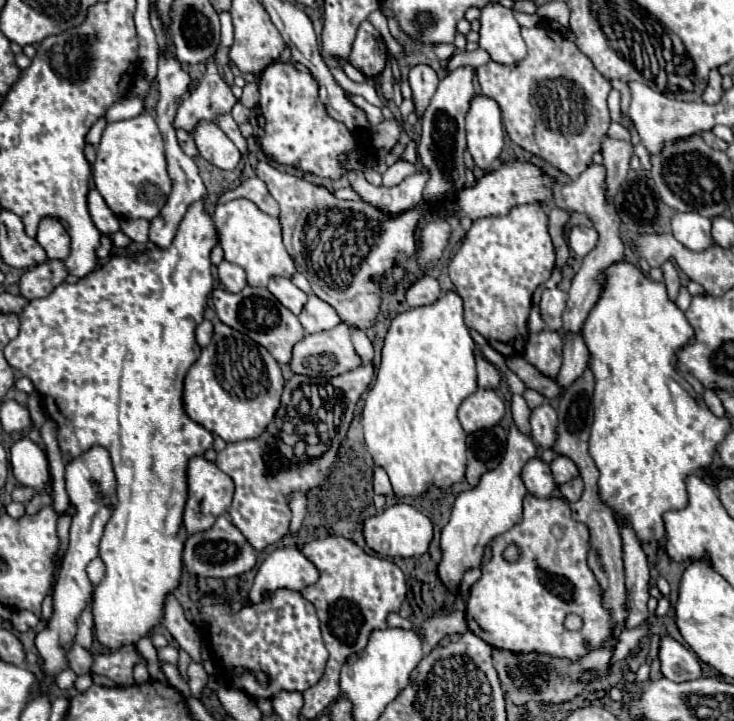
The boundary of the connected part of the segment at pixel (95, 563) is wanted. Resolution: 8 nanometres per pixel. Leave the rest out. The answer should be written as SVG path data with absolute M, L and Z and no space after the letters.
M99 556L93 559L90 565L86 567L86 573L88 573L88 577L90 577L90 581L92 581L94 585L102 581L104 571L106 571L106 567L104 567L104 563L102 563L102 559L100 559Z

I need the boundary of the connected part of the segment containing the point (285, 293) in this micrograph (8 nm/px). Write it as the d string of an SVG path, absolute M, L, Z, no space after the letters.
M272 277L268 283L268 291L286 307L290 309L294 315L300 315L302 307L306 305L308 295L304 291L300 291L290 279L286 277Z

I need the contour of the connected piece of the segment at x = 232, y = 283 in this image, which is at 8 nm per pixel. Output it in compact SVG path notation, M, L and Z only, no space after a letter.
M222 261L218 265L218 275L220 275L220 281L224 283L224 287L232 293L238 293L246 287L246 271L242 271L242 267L238 267L234 263Z

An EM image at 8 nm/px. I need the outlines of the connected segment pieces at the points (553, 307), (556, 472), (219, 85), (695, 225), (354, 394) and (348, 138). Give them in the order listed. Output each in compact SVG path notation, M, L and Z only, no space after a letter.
M544 289L542 293L542 301L540 301L540 309L542 309L542 317L546 321L546 327L552 331L560 331L562 329L562 313L566 307L566 293L556 289Z
M564 455L556 457L556 459L550 463L550 467L552 467L554 481L556 481L558 485L560 485L560 483L566 483L566 481L570 481L570 479L574 479L574 477L578 477L578 475L580 475L580 471L578 471L576 463L574 463L572 459L564 457Z
M213 56L206 61L206 73L194 93L190 93L178 107L174 127L186 129L194 127L198 119L214 121L220 113L230 113L238 99L232 95L230 87L224 83L216 69L216 59Z
M676 213L672 233L690 251L704 251L714 243L710 235L710 219L698 213Z
M366 363L366 365L360 365L348 373L331 378L330 383L342 391L342 395L347 401L344 421L342 421L344 427L346 427L346 423L350 423L352 411L354 411L360 395L368 389L372 377L374 377L374 365Z
M276 61L260 73L258 107L266 117L266 135L258 139L258 143L262 151L280 165L292 165L318 177L338 179L344 175L344 169L338 163L338 155L358 147L368 153L372 151L368 141L358 141L358 137L350 135L342 123L334 123L334 119L326 115L326 109L318 99L318 85L314 79L288 63Z

